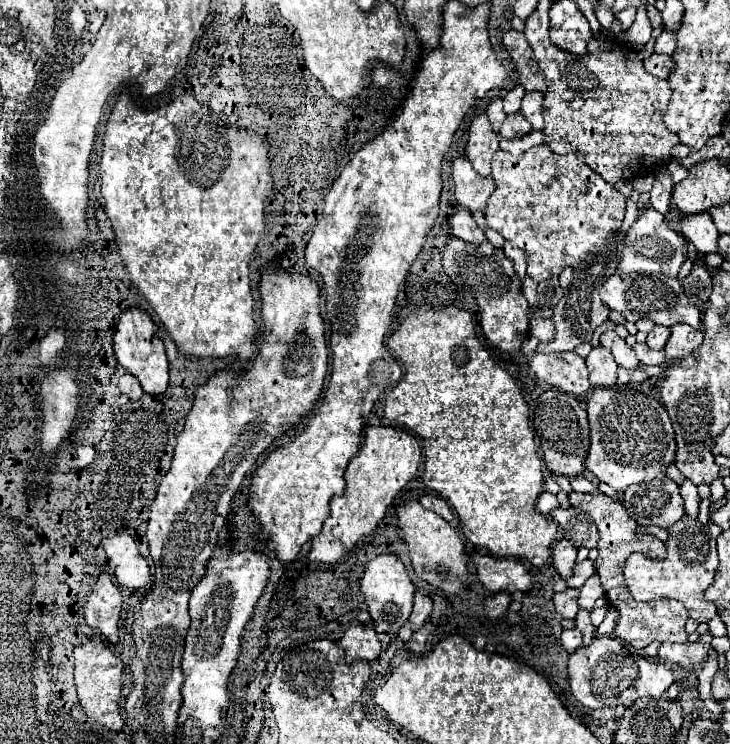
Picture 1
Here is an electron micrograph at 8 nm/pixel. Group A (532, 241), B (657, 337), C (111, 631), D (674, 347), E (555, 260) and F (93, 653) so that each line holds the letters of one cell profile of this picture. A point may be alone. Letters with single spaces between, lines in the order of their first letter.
A E
B
C
D
F

